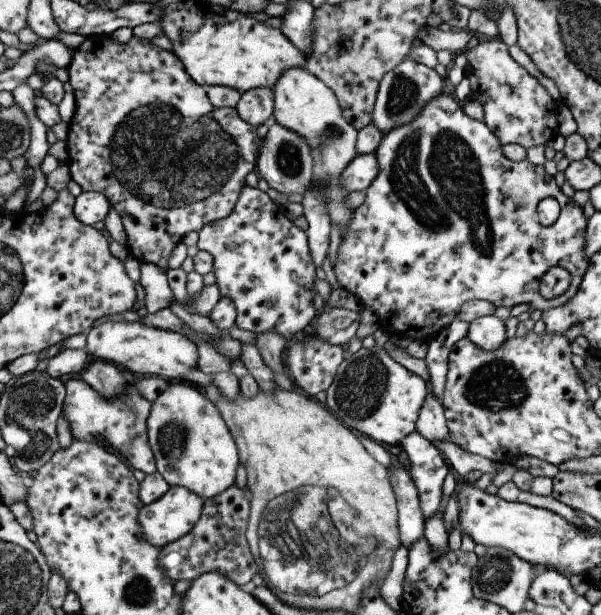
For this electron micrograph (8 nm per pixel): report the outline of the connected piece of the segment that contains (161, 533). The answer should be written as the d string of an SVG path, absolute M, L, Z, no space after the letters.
M173 486L157 501L144 505L139 510L139 523L145 539L154 546L167 544L188 534L200 520L204 499L183 486Z

